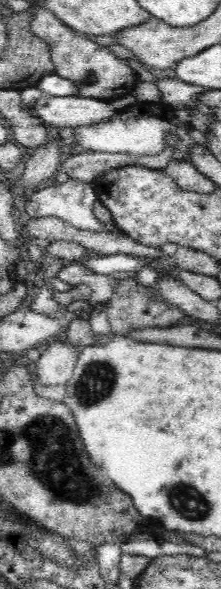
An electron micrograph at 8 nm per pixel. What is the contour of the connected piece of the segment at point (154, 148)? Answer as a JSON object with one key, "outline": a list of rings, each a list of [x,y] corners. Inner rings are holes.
{"outline":[[[130,106],[130,108],[124,108],[110,118],[105,118],[100,123],[74,126],[72,128],[74,142],[92,152],[108,154],[124,153],[134,156],[158,156],[165,150],[164,134],[166,134],[168,130],[171,130],[181,138],[181,143],[177,146],[170,160],[191,162],[191,158],[189,157],[191,148],[198,145],[192,135],[190,135],[193,127],[180,120],[174,120],[174,118],[172,118],[172,122],[170,122],[170,120],[162,120],[162,118],[158,118],[158,116],[152,116],[150,120],[154,120],[154,124],[152,124],[148,130],[144,129],[145,110],[144,114],[140,115],[134,113],[134,108]]]}

